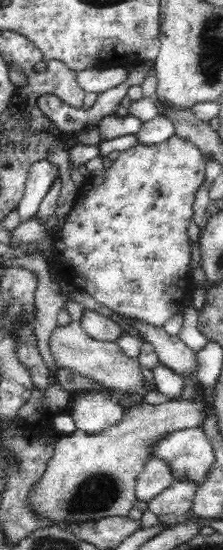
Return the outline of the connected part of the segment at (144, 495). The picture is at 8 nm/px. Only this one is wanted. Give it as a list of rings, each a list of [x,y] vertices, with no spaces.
[[[149,458],[145,464],[144,470],[138,475],[135,482],[135,497],[137,502],[145,504],[152,498],[166,490],[173,482],[173,476],[170,474],[165,462],[157,458]]]

